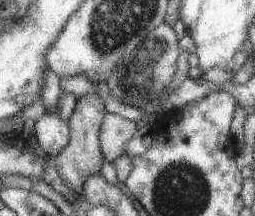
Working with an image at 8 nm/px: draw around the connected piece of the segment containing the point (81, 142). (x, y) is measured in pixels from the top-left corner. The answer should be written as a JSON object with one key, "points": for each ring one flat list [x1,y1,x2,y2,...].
{"points":[[87,93,83,97,77,97,77,105,69,117,70,129,69,145,61,149,61,153,52,159,53,164,59,173,59,177,65,181,65,185,77,193,77,197,83,197,85,181,91,175,101,173,101,167,106,162,104,153,100,149,100,129,103,127,104,118,108,116,103,99,95,93]]}

